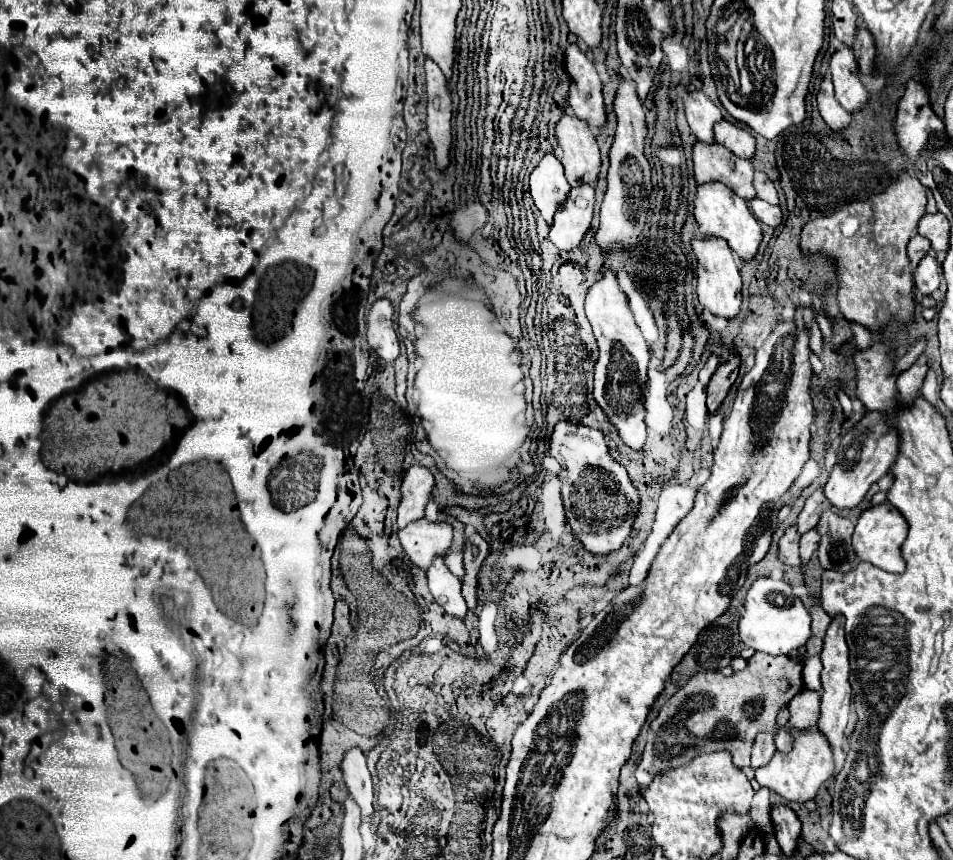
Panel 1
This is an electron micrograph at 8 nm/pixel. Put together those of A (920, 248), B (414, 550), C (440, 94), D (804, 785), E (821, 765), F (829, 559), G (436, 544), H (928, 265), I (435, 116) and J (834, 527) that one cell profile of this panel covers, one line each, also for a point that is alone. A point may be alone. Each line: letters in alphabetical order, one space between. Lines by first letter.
A
B G
C I
D E
F J
H

